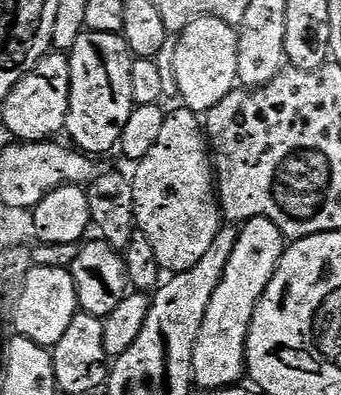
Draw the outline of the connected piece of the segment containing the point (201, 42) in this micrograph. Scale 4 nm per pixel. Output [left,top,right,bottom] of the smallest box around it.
[174,18,240,108]

